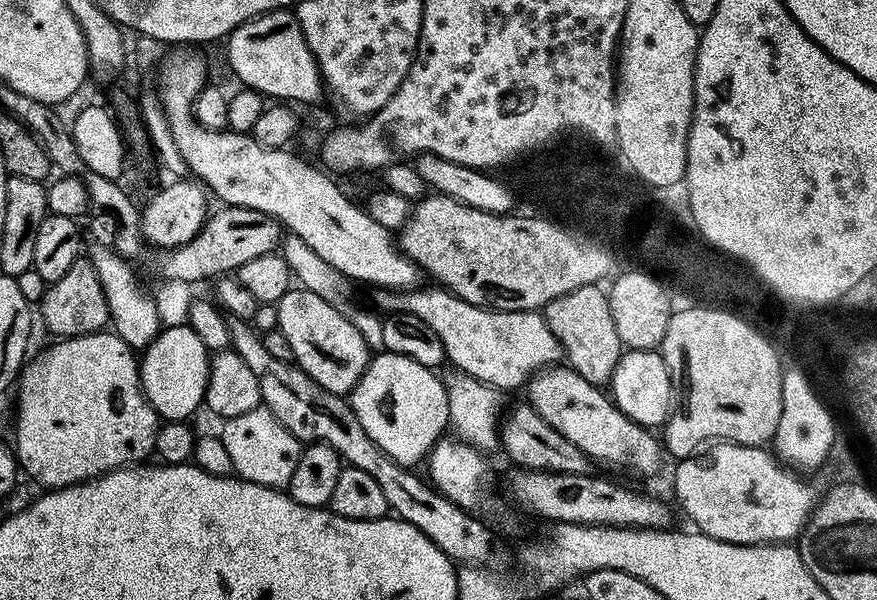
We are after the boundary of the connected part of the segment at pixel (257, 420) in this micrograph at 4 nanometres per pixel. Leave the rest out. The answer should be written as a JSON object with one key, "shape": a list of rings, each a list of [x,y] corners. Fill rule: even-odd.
{"shape":[[[266,407],[246,410],[246,414],[227,417],[223,421],[224,429],[218,432],[220,441],[230,453],[232,471],[243,480],[272,488],[289,485],[295,467],[298,466],[302,445],[274,414]]]}

